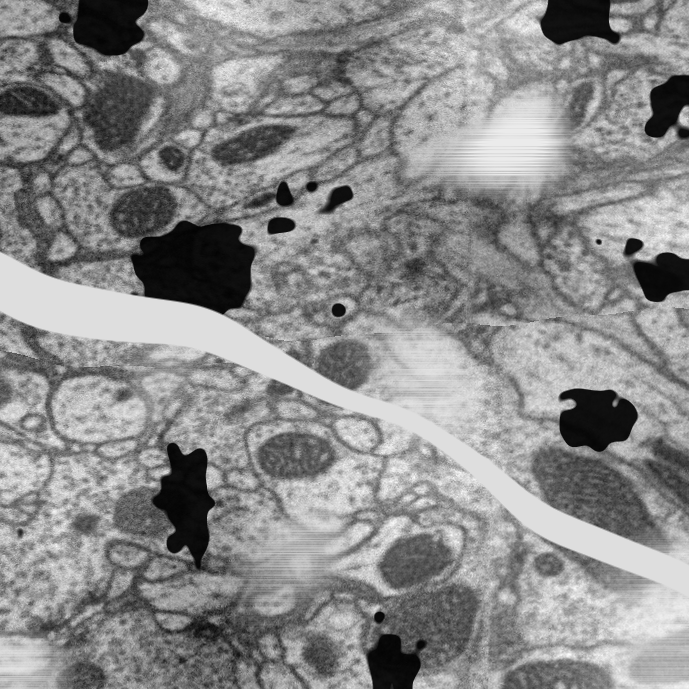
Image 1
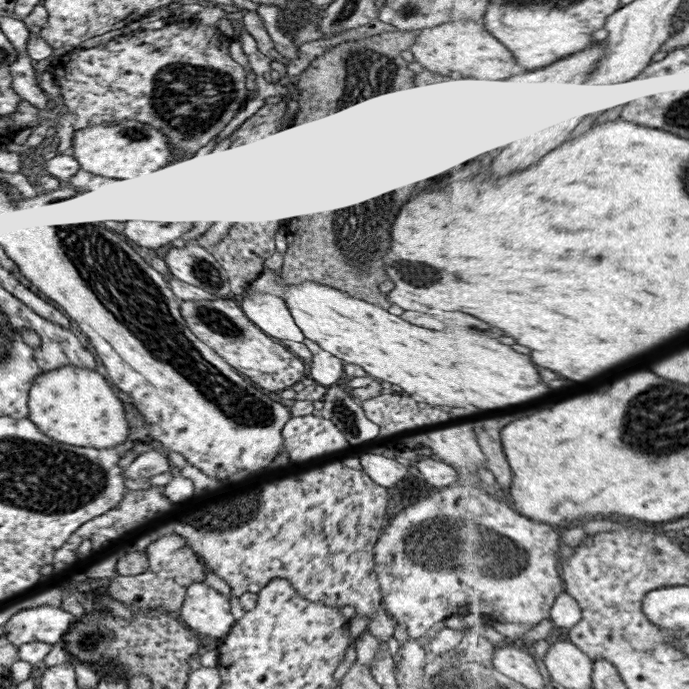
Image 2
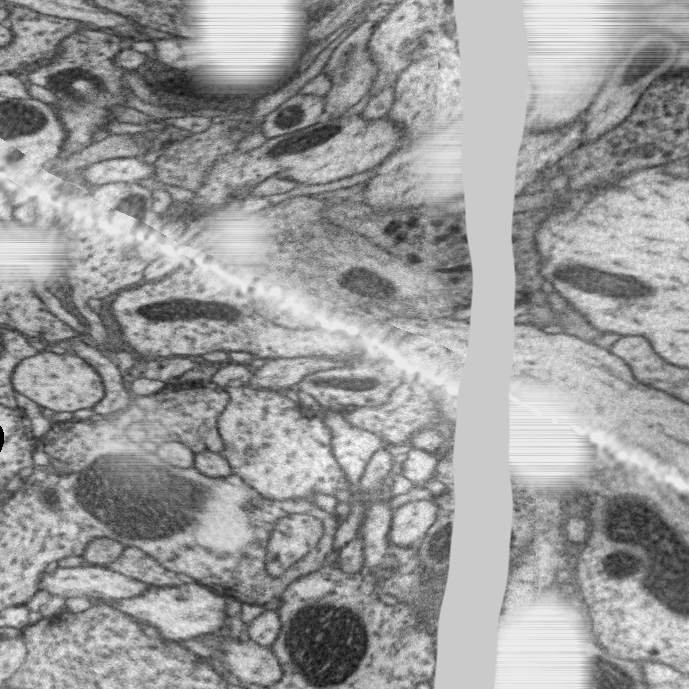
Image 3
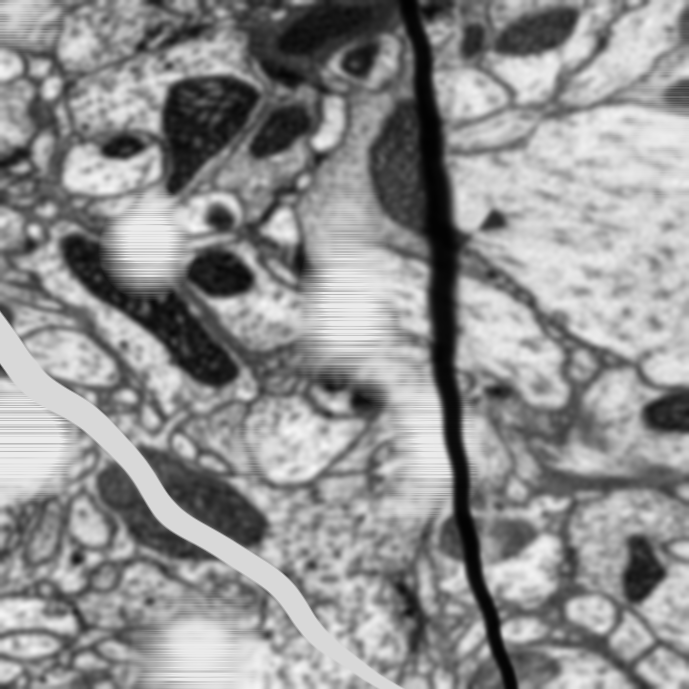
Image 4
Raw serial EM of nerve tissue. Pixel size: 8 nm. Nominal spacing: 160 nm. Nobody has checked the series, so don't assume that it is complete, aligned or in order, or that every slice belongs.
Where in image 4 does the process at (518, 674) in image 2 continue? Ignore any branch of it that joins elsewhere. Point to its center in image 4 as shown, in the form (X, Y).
(518, 630)

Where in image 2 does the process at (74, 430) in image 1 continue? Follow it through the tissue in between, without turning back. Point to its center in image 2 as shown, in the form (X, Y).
(85, 411)

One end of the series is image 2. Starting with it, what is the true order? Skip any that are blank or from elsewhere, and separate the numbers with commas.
2, 4, 3, 1

